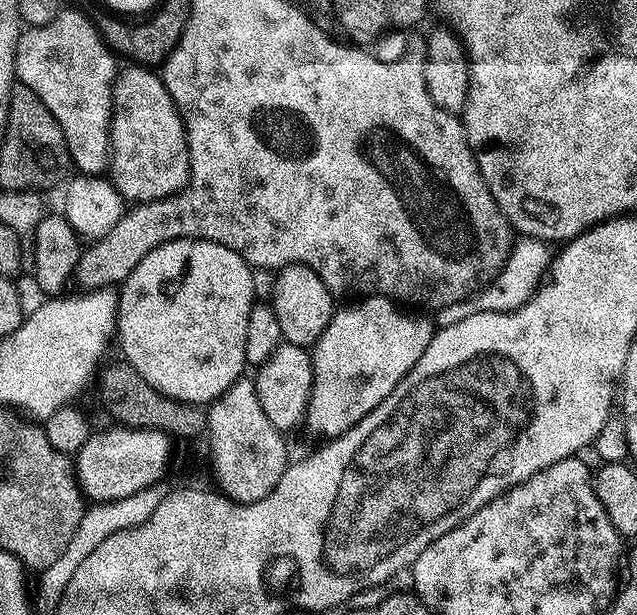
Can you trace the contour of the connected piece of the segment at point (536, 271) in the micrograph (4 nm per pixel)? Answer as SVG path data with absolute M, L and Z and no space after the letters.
M520 236L511 247L506 263L486 286L475 292L470 298L440 308L435 316L439 327L455 325L466 317L481 312L509 312L519 308L532 295L546 276L547 268L553 257L550 247L544 240Z

